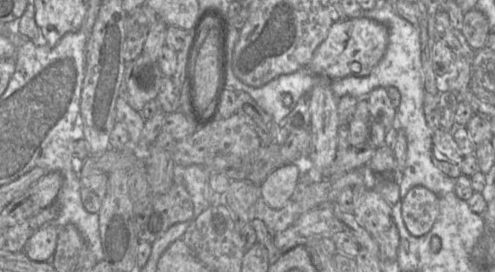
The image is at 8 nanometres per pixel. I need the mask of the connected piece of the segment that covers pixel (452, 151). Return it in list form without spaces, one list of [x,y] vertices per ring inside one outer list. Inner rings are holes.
[[[442,128],[434,132],[431,154],[433,163],[443,173],[454,179],[462,175],[461,164],[464,156],[452,134]]]

